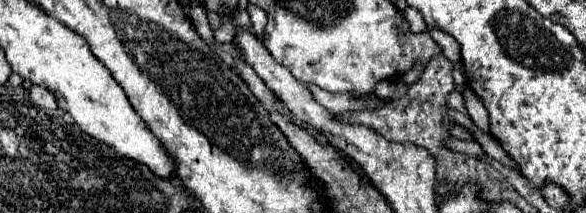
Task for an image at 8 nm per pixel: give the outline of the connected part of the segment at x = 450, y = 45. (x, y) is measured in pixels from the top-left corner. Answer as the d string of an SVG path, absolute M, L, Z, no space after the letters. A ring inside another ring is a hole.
M429 27L429 33L431 33L431 37L435 39L435 43L441 47L441 51L445 53L445 57L447 57L451 63L459 63L459 61L461 61L459 45L457 45L457 41L455 41L451 35L447 35L447 33L439 31L439 29L433 29L433 27Z

